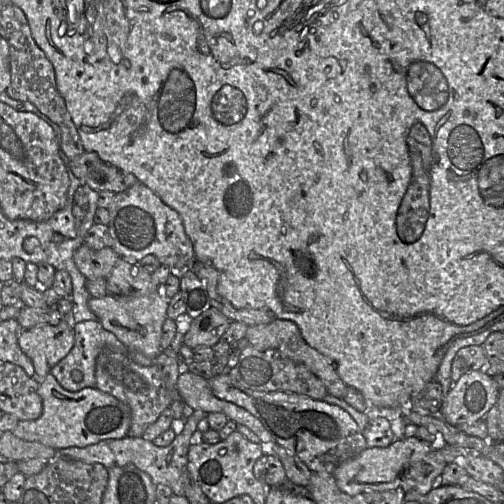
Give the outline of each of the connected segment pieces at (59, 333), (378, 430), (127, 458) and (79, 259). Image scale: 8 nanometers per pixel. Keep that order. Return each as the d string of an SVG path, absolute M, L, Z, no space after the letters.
M71 312L63 316L65 318L57 326L38 325L23 329L18 336L19 347L33 363L35 374L32 378L39 384L74 345L73 326L76 323Z
M327 394L323 400L331 405L340 407L353 418L359 429L363 432L368 448L387 447L394 441L390 422L386 418L377 417L369 421L365 413L359 412L344 399L334 397L330 394Z
M195 410L193 414L185 419L179 427L179 432L174 440L165 447L158 447L143 437L126 436L121 439L106 440L110 449L114 453L115 463L118 466L133 464L139 470L147 473L154 485L164 484L171 488L173 494L185 496L182 483L182 473L187 466L187 454L190 445L197 439L197 424L206 417L207 414L202 410Z
M84 243L73 255L76 267L87 279L106 279L119 258L120 256L111 247L93 250Z

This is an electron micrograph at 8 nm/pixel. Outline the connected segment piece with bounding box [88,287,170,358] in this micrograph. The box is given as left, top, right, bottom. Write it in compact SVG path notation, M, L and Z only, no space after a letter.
M158 288L157 291L140 296L107 294L104 297L91 297L89 309L96 315L103 328L113 333L126 348L135 349L149 358L156 358L161 352L162 326L167 317L168 302Z

